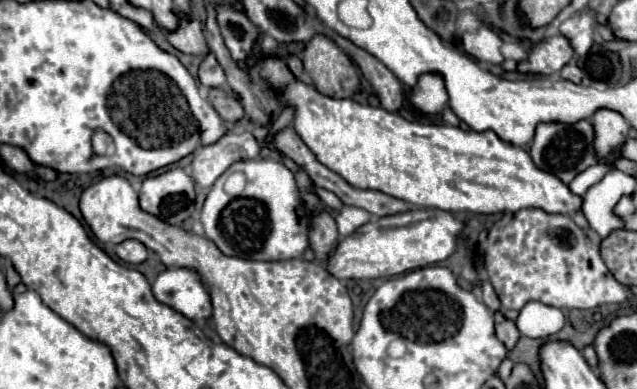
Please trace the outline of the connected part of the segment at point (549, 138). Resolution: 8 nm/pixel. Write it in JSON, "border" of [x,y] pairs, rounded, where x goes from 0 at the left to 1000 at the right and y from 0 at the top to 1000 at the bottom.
{"border":[[[912,306],[900,321],[890,316],[849,316],[840,332],[840,357],[834,368],[830,398],[837,419],[849,440],[862,440],[874,460],[881,460],[887,476],[915,434],[937,419],[937,393],[931,378],[931,316],[925,306]]]}

